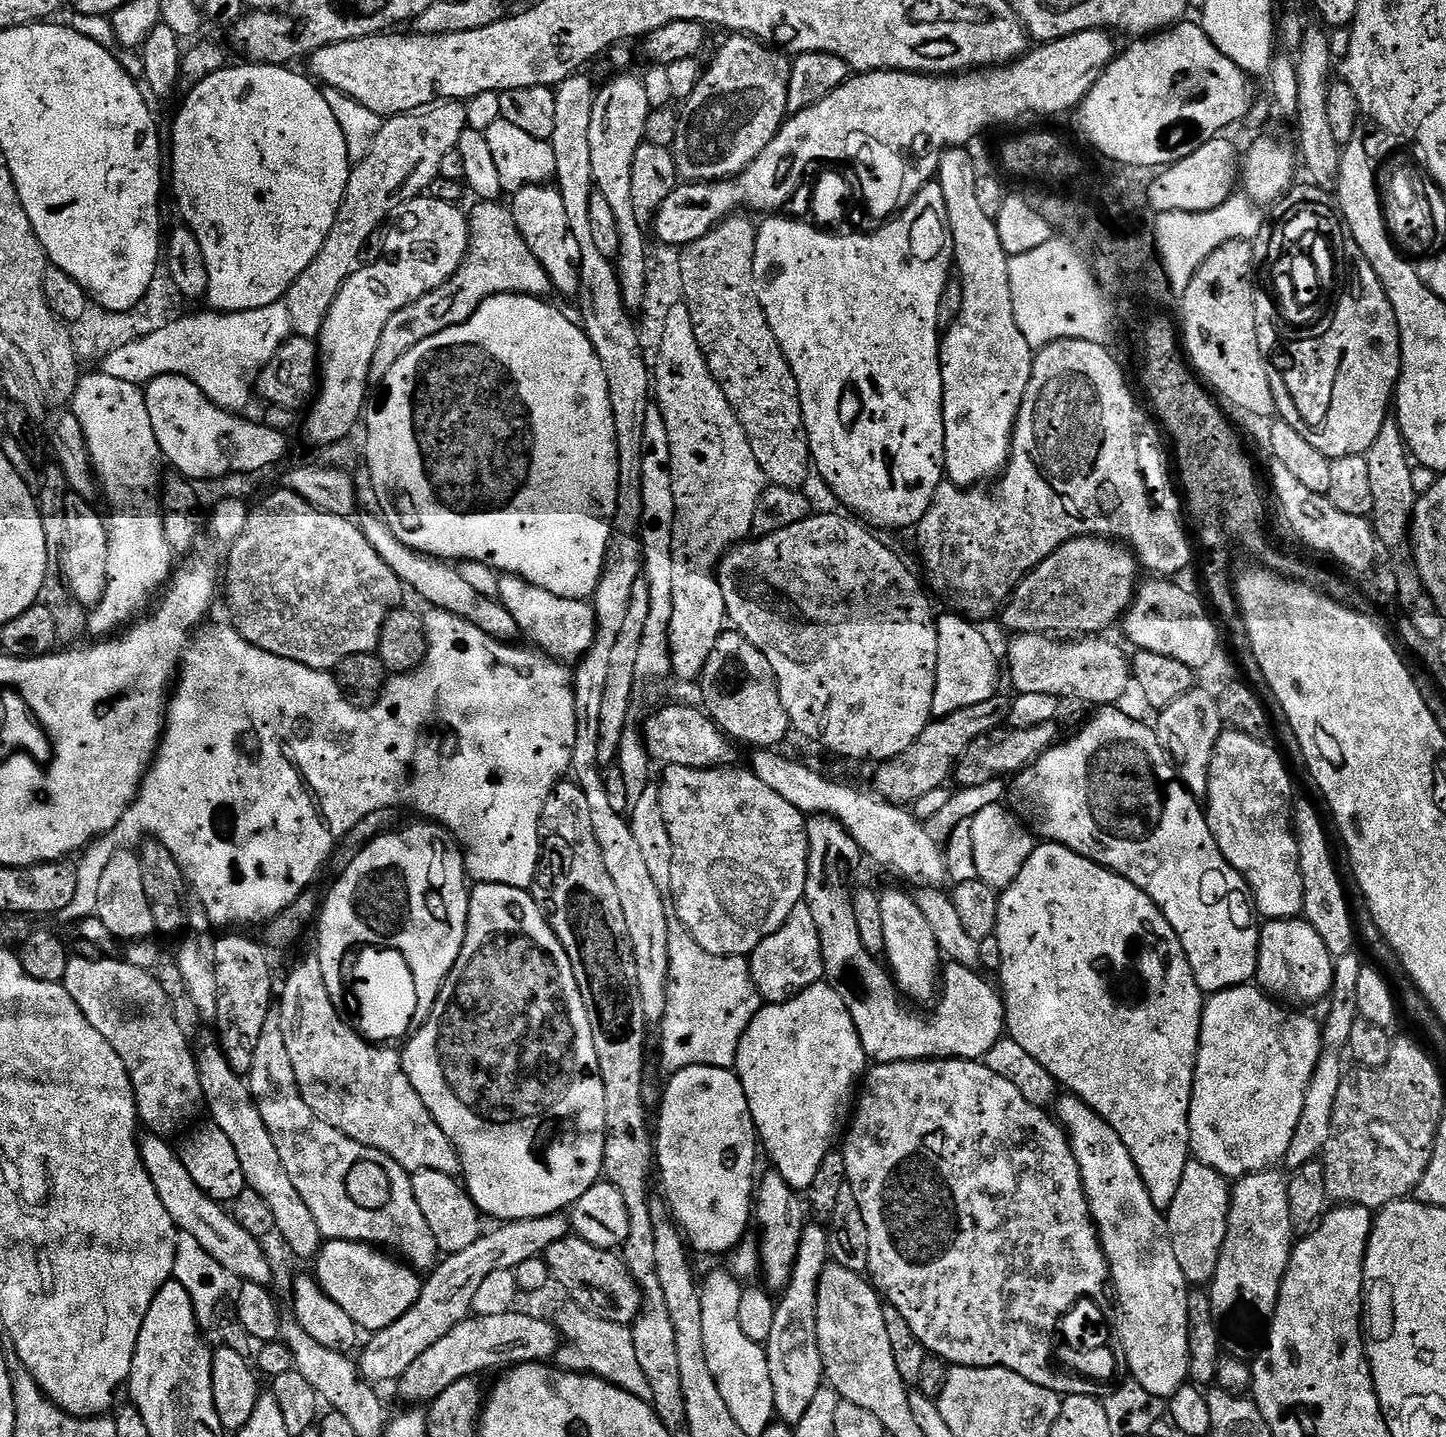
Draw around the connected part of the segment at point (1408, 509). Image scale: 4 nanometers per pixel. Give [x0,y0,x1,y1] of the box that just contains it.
[1365,414,1418,548]

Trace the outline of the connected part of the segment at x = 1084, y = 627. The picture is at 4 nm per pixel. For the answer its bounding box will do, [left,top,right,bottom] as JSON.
[1003,534,1138,634]

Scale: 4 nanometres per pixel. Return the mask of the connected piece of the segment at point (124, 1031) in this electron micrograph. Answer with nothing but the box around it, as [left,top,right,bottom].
[63,955,206,1138]

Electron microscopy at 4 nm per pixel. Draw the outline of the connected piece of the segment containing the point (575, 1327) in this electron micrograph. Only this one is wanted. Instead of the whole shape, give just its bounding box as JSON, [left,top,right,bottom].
[554,1304,653,1403]

